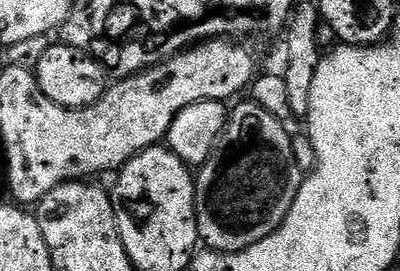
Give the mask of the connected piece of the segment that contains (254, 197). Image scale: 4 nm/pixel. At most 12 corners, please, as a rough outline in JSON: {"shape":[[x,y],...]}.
{"shape":[[253,99],[194,182],[198,236],[238,253],[304,180],[291,130]]}

